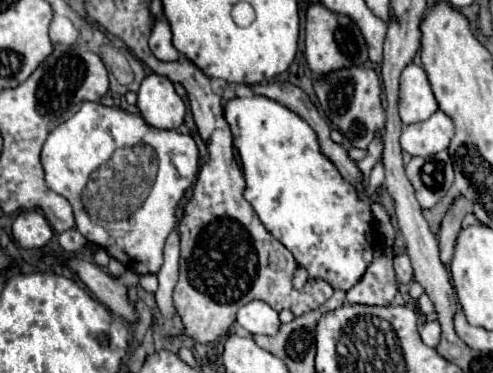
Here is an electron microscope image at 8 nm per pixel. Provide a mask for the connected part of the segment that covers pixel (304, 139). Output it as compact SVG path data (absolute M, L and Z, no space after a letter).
M261 95L235 97L223 103L223 115L231 127L233 145L241 157L247 181L245 199L253 205L267 231L295 255L299 267L309 271L309 277L325 279L333 289L349 291L349 287L361 279L361 271L365 271L375 251L375 243L365 239L365 233L375 225L369 203L361 201L353 185L341 177L337 167L333 167L325 155L321 155L313 129L281 103Z

